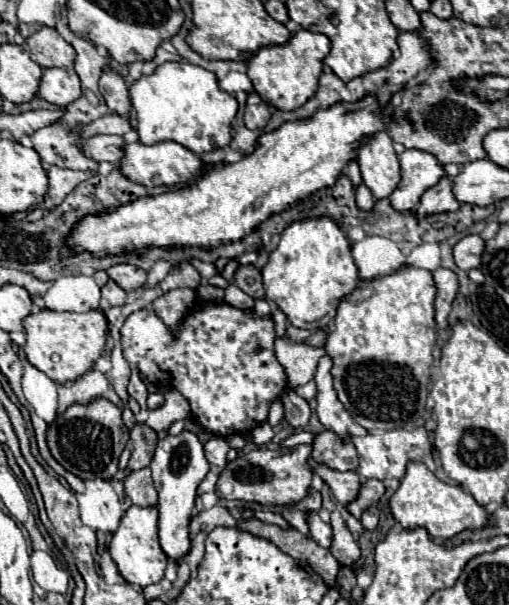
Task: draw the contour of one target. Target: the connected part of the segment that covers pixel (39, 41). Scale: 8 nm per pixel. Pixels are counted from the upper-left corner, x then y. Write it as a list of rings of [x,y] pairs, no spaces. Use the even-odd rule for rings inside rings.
[[[41,27],[27,39],[27,49],[31,59],[45,67],[61,67],[73,71],[75,49],[51,27]]]

